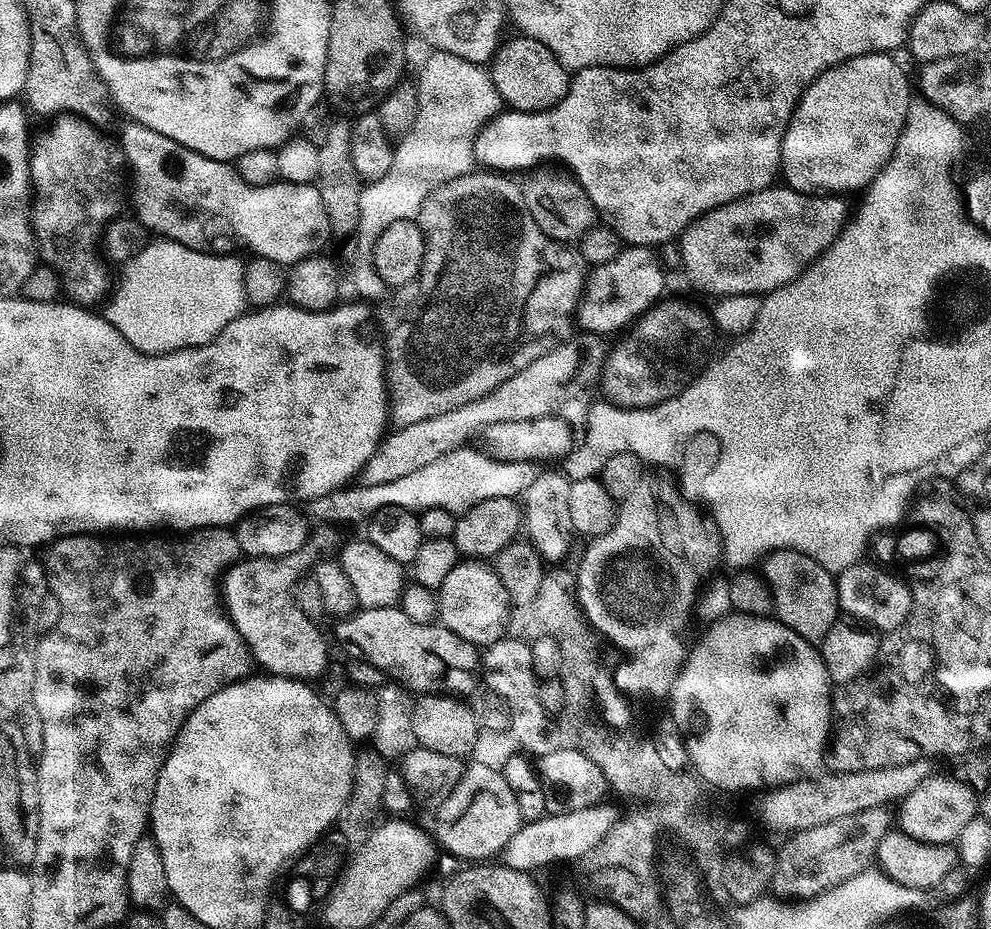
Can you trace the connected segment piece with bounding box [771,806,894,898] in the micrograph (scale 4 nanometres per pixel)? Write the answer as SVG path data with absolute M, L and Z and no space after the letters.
M867 808L851 819L826 822L795 833L789 839L792 841L779 851L771 891L780 898L811 898L865 871L869 867L868 859L875 857L880 839L893 827L893 813L891 816L886 809Z

